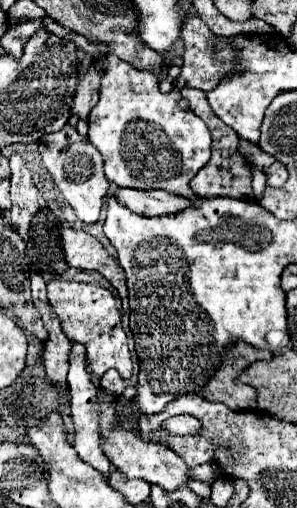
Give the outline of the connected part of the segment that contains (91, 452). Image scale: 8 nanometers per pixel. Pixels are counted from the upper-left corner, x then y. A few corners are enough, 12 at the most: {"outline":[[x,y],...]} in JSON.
{"outline":[[72,344],[70,406],[80,458],[108,476],[100,446],[100,390],[90,384],[86,350]]}

